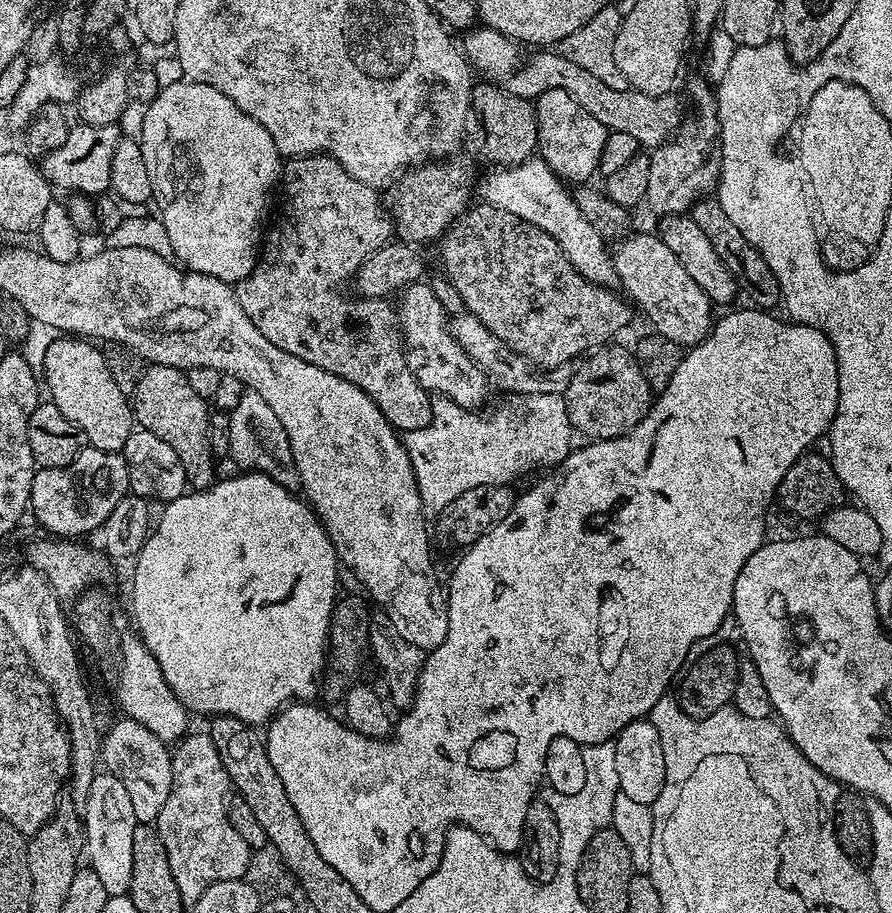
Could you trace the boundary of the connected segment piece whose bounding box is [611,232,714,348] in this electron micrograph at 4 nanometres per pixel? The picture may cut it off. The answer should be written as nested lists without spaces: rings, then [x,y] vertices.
[[[636,232],[623,237],[613,247],[611,257],[621,289],[634,304],[636,302],[640,306],[643,314],[653,327],[651,329],[657,335],[669,338],[681,348],[695,347],[708,336],[714,323],[714,315],[712,316],[714,304],[704,290],[696,284],[696,281],[688,275],[688,272],[678,260],[678,256],[663,242],[657,233],[638,234]]]

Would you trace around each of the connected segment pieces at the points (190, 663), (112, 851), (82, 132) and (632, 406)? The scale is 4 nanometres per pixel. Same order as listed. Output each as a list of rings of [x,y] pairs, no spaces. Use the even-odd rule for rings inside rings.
[[[248,470],[240,475],[244,476],[232,476],[229,480],[217,479],[209,488],[189,491],[177,500],[169,500],[163,505],[164,513],[161,514],[160,521],[157,524],[155,521],[147,542],[134,557],[136,569],[132,572],[131,615],[134,617],[134,628],[136,624],[135,631],[158,662],[170,690],[174,690],[189,713],[201,712],[204,718],[233,716],[253,726],[264,726],[281,708],[293,702],[308,702],[313,699],[316,679],[324,668],[324,647],[328,644],[330,618],[338,599],[336,583],[340,580],[342,565],[327,530],[311,507],[295,491],[283,488],[260,472]]]
[[[97,773],[94,782],[90,784],[87,801],[82,806],[82,819],[85,829],[85,851],[88,859],[90,858],[88,860],[89,867],[93,868],[98,874],[98,878],[101,879],[102,886],[105,887],[109,897],[127,895],[133,877],[134,830],[138,822],[126,786],[123,786],[122,782],[119,782],[118,778],[112,773]]]
[[[77,123],[75,126],[69,127],[66,134],[66,142],[62,142],[62,146],[58,146],[58,150],[50,150],[43,153],[42,171],[48,183],[53,189],[66,192],[65,194],[81,193],[89,198],[96,198],[101,194],[107,193],[112,187],[110,182],[110,162],[114,162],[114,150],[118,146],[118,142],[122,139],[121,129],[117,125],[110,126],[90,126],[89,124]]]
[[[601,346],[585,355],[575,365],[568,389],[562,393],[573,429],[588,436],[584,438],[589,441],[624,436],[652,409],[654,393],[642,378],[635,355],[629,349],[612,347],[616,346]]]

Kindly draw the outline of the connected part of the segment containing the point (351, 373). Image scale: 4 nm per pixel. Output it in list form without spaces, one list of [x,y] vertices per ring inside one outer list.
[[[323,154],[289,159],[282,168],[282,188],[283,184],[285,196],[280,217],[273,222],[272,229],[271,224],[267,229],[262,251],[250,274],[235,281],[238,306],[242,306],[246,318],[258,326],[258,331],[274,346],[286,350],[286,354],[322,366],[322,370],[361,388],[397,433],[422,430],[432,417],[433,397],[420,385],[421,377],[410,370],[397,309],[393,305],[391,308],[387,299],[347,296],[340,289],[353,279],[364,260],[393,239],[394,225],[385,205],[380,205],[381,193],[358,182],[335,158]]]

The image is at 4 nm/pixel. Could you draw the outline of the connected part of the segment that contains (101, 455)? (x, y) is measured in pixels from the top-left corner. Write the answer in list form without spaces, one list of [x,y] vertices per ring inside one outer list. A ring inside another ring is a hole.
[[[85,446],[80,451],[78,458],[74,458],[74,462],[70,462],[66,466],[61,468],[37,468],[34,474],[34,482],[32,483],[32,503],[30,505],[31,515],[36,515],[36,520],[45,528],[45,533],[51,534],[56,538],[84,538],[87,532],[95,533],[102,526],[102,522],[106,522],[106,518],[110,518],[111,512],[114,510],[114,506],[118,506],[118,502],[122,502],[122,498],[129,495],[130,492],[130,464],[127,459],[121,453],[107,452],[106,450],[98,450],[91,446]]]

